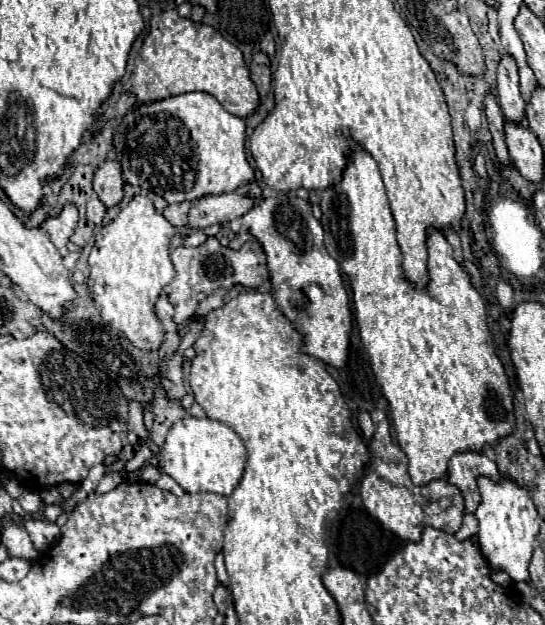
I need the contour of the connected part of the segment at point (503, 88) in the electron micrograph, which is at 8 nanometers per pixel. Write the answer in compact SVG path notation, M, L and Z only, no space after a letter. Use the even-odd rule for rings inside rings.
M505 54L497 66L497 100L503 110L503 116L515 122L525 120L525 102L519 90L517 62L513 56Z

